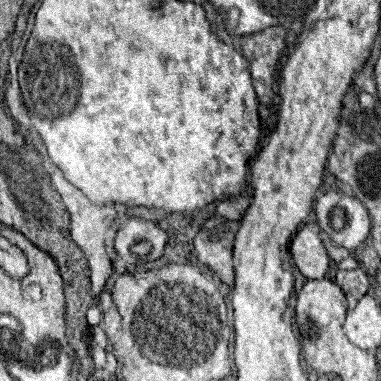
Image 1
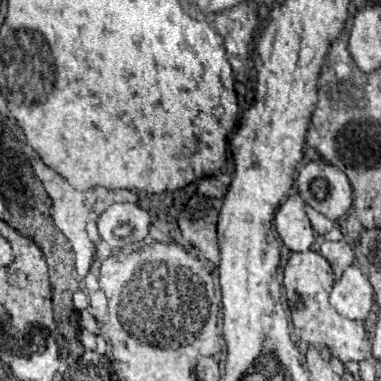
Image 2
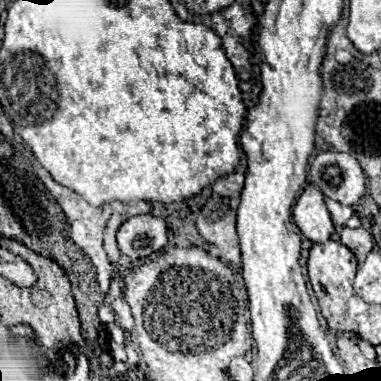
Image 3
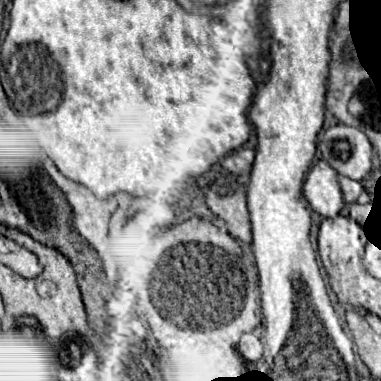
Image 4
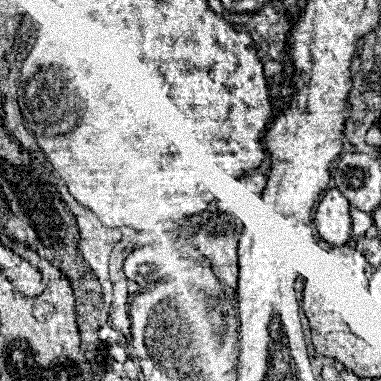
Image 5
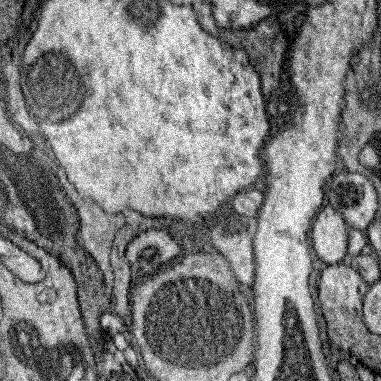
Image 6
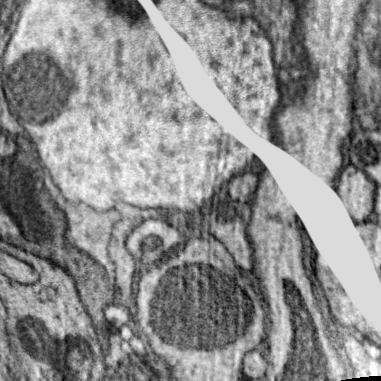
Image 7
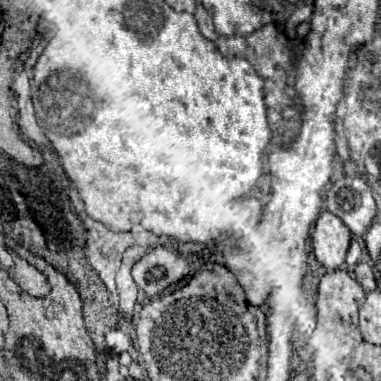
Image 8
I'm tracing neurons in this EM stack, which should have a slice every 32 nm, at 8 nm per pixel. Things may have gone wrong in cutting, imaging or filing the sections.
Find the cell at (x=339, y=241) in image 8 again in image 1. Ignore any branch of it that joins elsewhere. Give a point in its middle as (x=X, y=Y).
(x=308, y=253)

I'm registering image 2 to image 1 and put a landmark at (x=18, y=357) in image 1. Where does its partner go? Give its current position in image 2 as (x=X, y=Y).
(x=7, y=345)

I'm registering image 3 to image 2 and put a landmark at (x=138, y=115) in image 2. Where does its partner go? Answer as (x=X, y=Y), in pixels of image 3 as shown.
(x=145, y=123)

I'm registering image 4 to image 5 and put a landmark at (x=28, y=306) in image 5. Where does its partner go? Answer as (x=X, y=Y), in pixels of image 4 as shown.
(x=30, y=286)

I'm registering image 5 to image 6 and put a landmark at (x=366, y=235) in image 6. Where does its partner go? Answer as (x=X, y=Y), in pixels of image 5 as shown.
(x=372, y=217)

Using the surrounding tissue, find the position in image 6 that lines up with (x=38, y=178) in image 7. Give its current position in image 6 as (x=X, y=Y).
(x=54, y=175)

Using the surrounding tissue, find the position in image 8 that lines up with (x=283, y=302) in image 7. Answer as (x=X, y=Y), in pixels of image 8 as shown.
(x=284, y=342)

